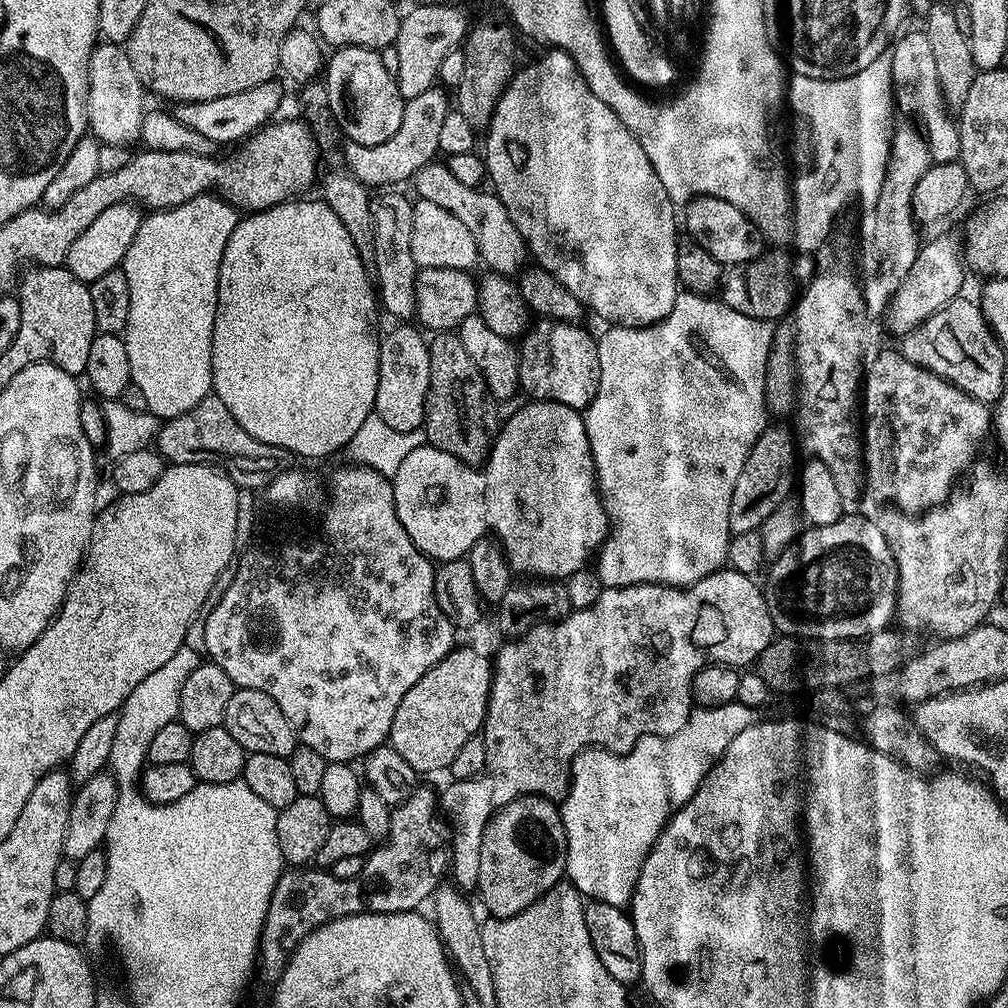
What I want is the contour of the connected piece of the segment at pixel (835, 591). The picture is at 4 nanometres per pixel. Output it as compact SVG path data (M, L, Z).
M845 514L838 518L838 522L830 522L830 526L805 527L800 535L788 545L788 549L775 557L771 564L772 569L768 572L768 585L765 583L762 591L777 633L786 636L799 636L805 640L863 640L866 636L885 631L891 625L888 623L896 616L896 563L894 562L894 554L886 542L886 538L882 538L882 530L876 525L875 519L869 518L867 520L864 516Z

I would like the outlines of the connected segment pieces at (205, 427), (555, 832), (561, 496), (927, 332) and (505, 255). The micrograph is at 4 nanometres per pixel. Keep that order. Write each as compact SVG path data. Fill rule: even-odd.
M214 394L198 402L194 410L173 420L163 421L154 439L154 448L169 465L211 464L229 476L241 490L263 489L277 472L287 469L290 464L287 450L258 442L258 438L246 434L246 430L238 426L234 414L226 410L226 402Z
M519 796L514 802L495 812L488 821L482 838L482 862L478 862L480 900L488 907L487 915L492 918L513 916L526 910L536 900L541 900L555 884L565 879L566 873L566 830L562 826L560 809L553 801L542 796Z
M549 400L528 402L521 406L513 416L499 425L496 440L488 451L488 459L482 466L464 464L458 458L446 454L442 450L425 446L410 450L406 458L402 458L402 466L398 466L396 475L391 477L392 493L394 494L394 510L398 516L398 522L402 524L402 530L410 538L416 549L433 562L445 560L458 560L467 557L468 552L479 540L485 539L492 533L498 541L508 559L508 567L513 573L525 572L532 578L543 578L548 582L560 582L569 576L573 576L577 570L585 567L597 555L598 549L610 535L610 517L604 502L604 497L596 483L596 467L590 450L590 438L586 434L583 415L577 409L570 406L555 404Z
M965 298L949 302L927 321L909 332L903 333L898 350L910 362L920 368L927 368L935 376L948 380L958 390L970 394L975 400L992 406L1006 386L1004 364L1006 357L1000 352L988 323L984 320L979 307Z
M433 162L422 166L416 175L411 177L410 184L416 187L416 196L426 202L434 202L434 206L442 206L442 210L450 210L476 243L476 254L481 265L489 272L496 272L500 276L515 277L520 267L525 267L524 259L529 259L528 247L524 245L522 234L518 234L518 226L510 218L506 206L491 191L484 192L480 188L465 186L458 182L454 174L450 174L447 165L442 162Z

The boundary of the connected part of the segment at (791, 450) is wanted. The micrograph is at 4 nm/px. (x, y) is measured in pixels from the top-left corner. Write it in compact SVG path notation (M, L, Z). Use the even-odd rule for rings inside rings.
M769 426L754 442L746 466L742 466L742 474L738 474L738 483L734 485L734 498L730 498L730 533L757 531L766 518L791 497L788 496L791 492L793 495L794 481L798 476L798 448L793 433L789 429L788 432L784 428Z

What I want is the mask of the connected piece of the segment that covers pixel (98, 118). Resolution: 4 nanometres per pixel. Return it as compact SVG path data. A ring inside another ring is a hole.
M107 42L97 43L92 50L92 57L88 63L88 128L91 135L101 144L131 145L131 140L139 141L140 127L144 121L146 105L144 105L146 89L140 83L138 74L134 74L134 66L130 66L127 51L121 45Z

